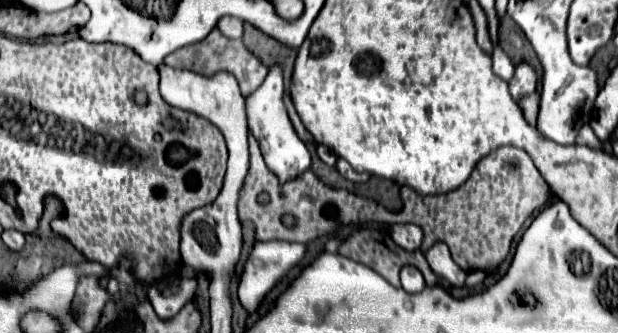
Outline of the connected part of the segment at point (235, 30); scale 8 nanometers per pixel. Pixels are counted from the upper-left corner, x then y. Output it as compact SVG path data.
M224 16L218 21L217 26L220 32L227 38L239 39L243 36L244 23L242 20L238 20L238 18L234 18L234 22L228 22L228 16Z

